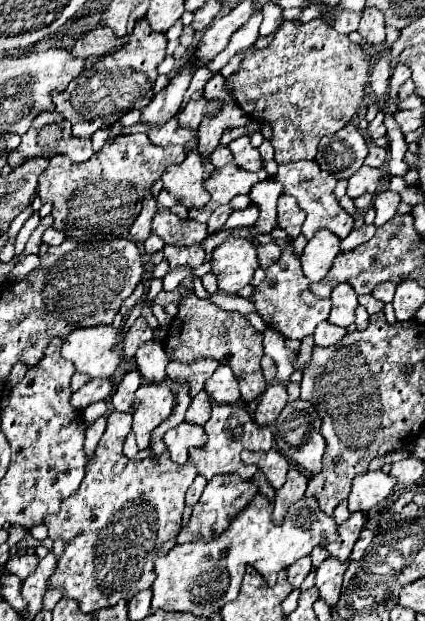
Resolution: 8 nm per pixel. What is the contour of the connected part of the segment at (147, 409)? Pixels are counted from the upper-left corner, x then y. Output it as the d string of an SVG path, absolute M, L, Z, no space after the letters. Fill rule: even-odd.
M144 383L136 391L138 409L134 411L132 431L136 435L138 449L150 445L150 431L160 425L174 409L174 393L170 383Z

